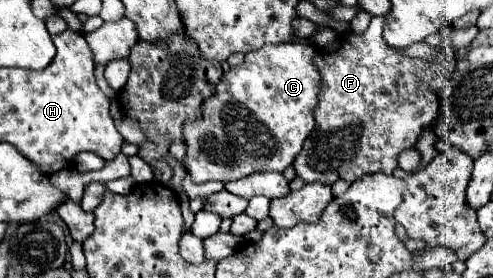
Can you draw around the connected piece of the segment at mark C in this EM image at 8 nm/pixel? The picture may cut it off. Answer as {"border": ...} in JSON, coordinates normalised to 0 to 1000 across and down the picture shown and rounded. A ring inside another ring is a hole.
{"border":[[[590,147],[590,155],[574,155],[574,162],[533,162],[533,176],[521,176],[517,191],[501,191],[497,219],[481,241],[469,241],[465,255],[452,263],[432,349],[416,356],[408,378],[408,428],[396,435],[375,435],[371,457],[371,500],[379,522],[375,565],[371,565],[371,594],[383,622],[383,637],[396,658],[420,658],[420,651],[448,651],[448,658],[465,658],[465,651],[481,651],[489,637],[513,629],[513,622],[529,622],[529,615],[574,615],[578,601],[586,601],[598,579],[598,558],[606,558],[615,507],[623,500],[623,486],[635,471],[639,457],[639,371],[647,371],[647,306],[651,306],[651,277],[647,277],[647,248],[639,248],[639,162],[627,147]]]}

